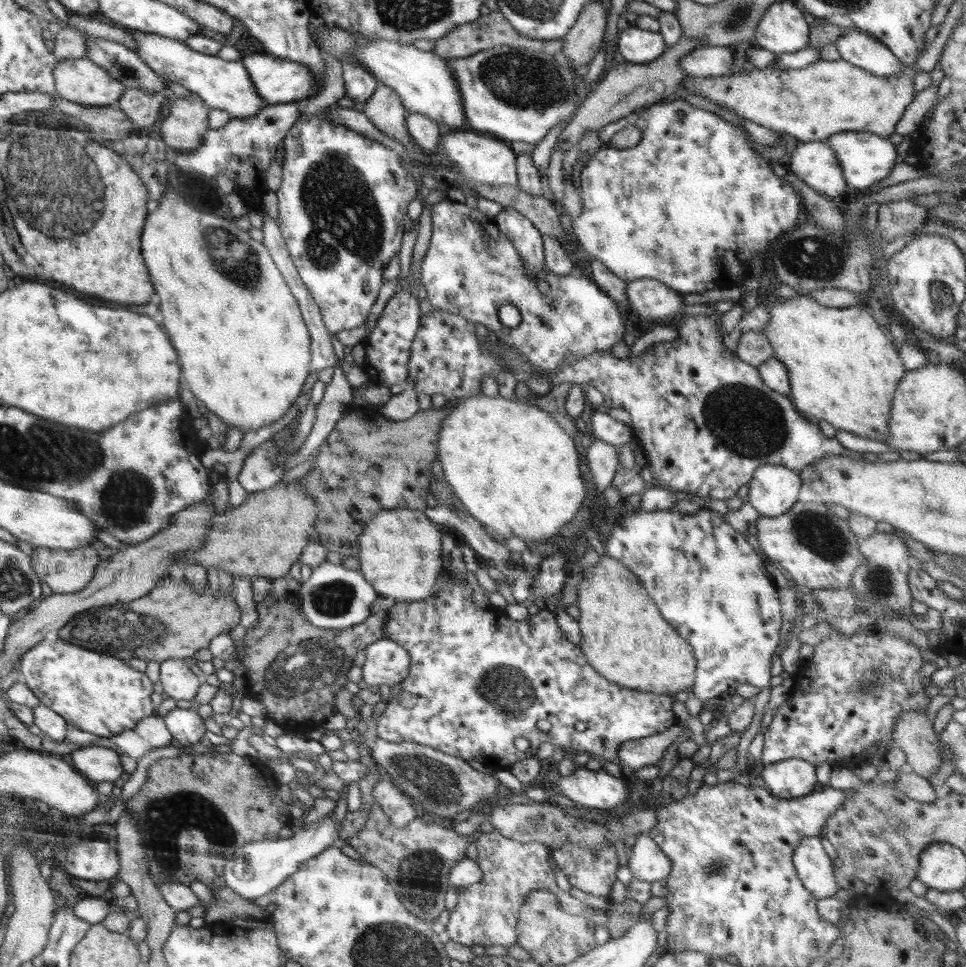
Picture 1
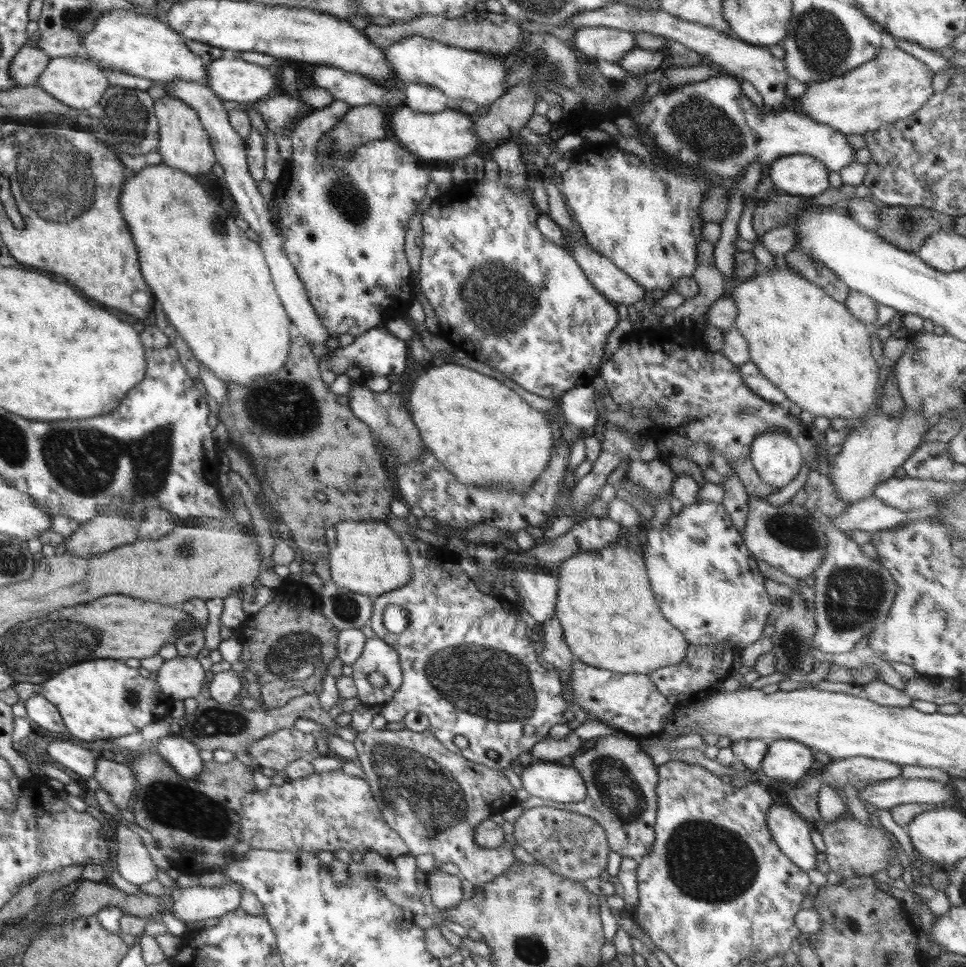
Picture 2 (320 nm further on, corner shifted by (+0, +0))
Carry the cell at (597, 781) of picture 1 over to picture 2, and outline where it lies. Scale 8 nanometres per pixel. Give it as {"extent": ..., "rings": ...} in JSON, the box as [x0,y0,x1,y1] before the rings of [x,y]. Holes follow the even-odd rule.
{"extent":[519,761,588,803],"rings":[[[533,761],[519,777],[530,795],[556,803],[582,802],[588,794],[580,773],[557,762]]]}

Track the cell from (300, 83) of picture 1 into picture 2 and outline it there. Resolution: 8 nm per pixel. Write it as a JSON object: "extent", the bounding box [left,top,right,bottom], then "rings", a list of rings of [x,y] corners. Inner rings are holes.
{"extent":[206,57,282,108],"rings":[[[220,57],[218,60],[210,61],[206,65],[206,72],[207,86],[224,102],[227,108],[244,106],[247,103],[254,103],[264,98],[268,99],[269,92],[275,89],[282,89],[278,72],[268,69],[265,66],[258,66],[251,62],[246,62],[244,59],[240,59],[240,57]]]}

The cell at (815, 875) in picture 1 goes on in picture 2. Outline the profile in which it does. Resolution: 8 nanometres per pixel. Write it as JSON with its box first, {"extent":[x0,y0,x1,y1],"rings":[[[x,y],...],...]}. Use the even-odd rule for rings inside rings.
{"extent":[766,802,818,872],"rings":[[[777,802],[766,814],[766,825],[782,854],[804,872],[816,870],[818,851],[811,841],[812,830],[806,820]]]}

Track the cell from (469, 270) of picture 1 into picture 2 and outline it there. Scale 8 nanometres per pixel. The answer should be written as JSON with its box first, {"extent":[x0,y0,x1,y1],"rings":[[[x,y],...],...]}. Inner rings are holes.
{"extent":[418,178,624,400],"rings":[[[485,178],[479,181],[468,180],[459,185],[452,184],[439,197],[433,199],[431,206],[422,213],[423,247],[420,261],[420,280],[418,282],[422,292],[433,306],[436,318],[438,318],[440,329],[437,335],[439,337],[448,340],[459,353],[465,352],[478,362],[492,366],[510,380],[515,381],[524,390],[546,399],[556,400],[568,390],[593,384],[593,379],[599,373],[599,366],[608,337],[624,315],[620,314],[612,302],[590,284],[574,257],[563,245],[548,241],[538,230],[535,220],[540,214],[531,199],[530,187],[519,193],[513,191],[505,182],[500,180],[488,181]]]}

